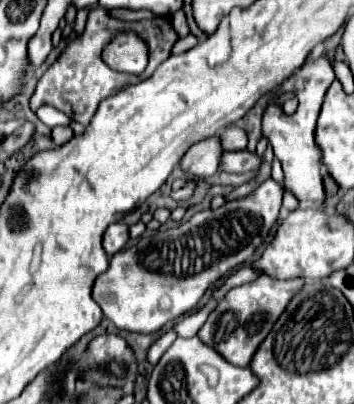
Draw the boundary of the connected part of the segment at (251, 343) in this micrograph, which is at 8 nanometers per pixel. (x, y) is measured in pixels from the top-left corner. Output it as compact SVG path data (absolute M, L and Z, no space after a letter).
M263 274L251 284L231 288L227 296L219 302L219 306L209 314L207 322L203 324L197 336L205 344L213 346L215 350L221 350L221 354L225 354L225 360L233 362L235 366L249 366L259 344L267 338L277 318L285 312L287 304L303 288L303 284L305 284L303 278L277 280L277 278Z

